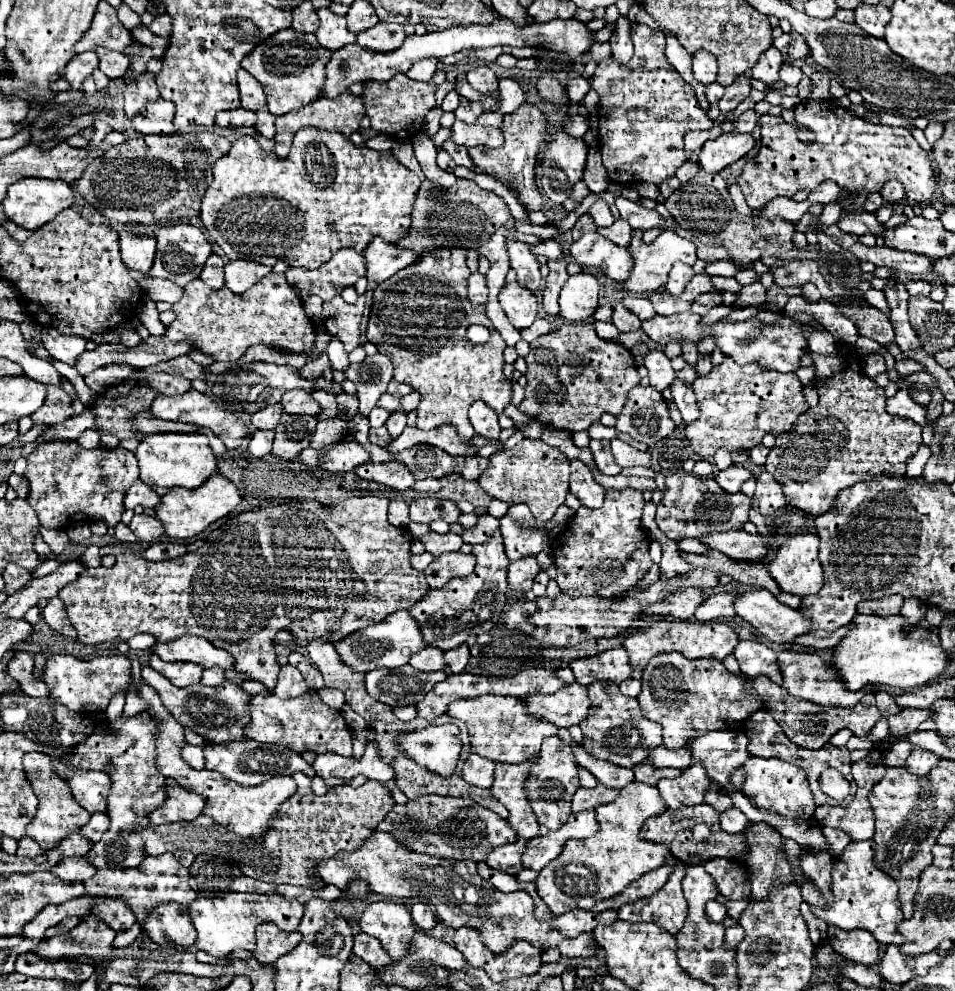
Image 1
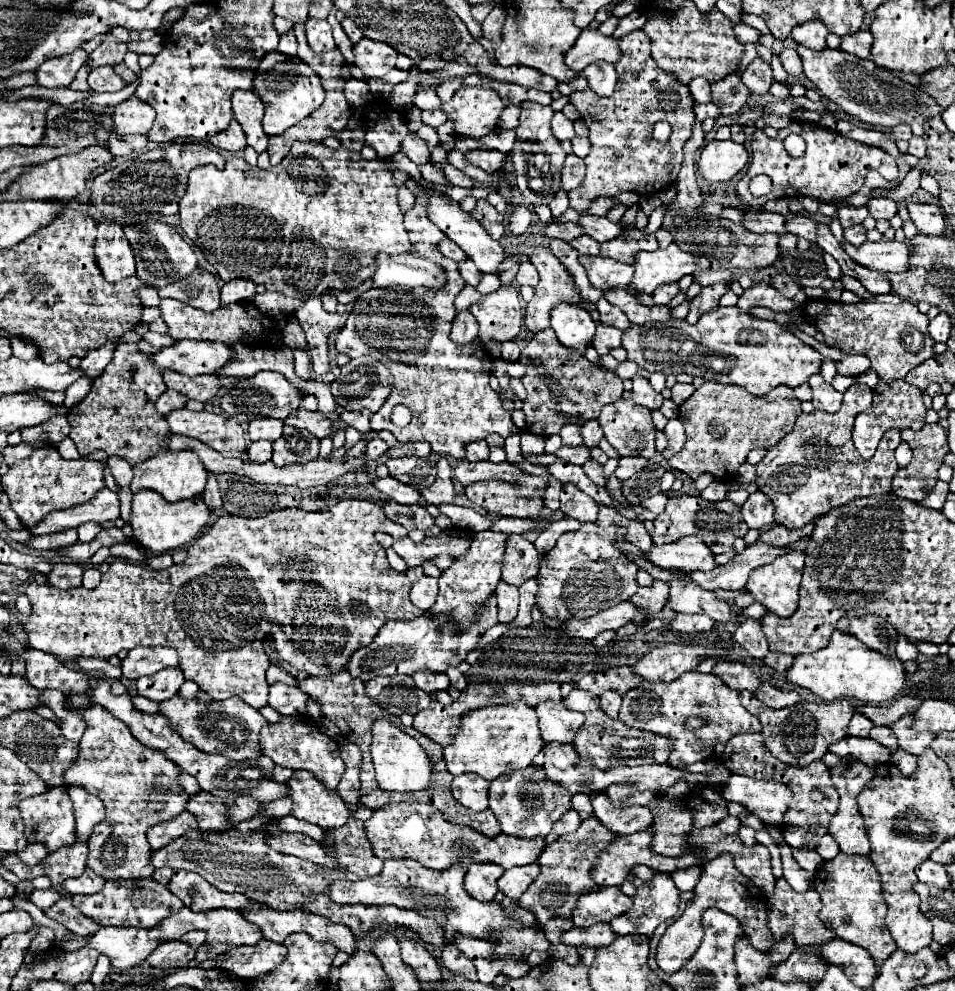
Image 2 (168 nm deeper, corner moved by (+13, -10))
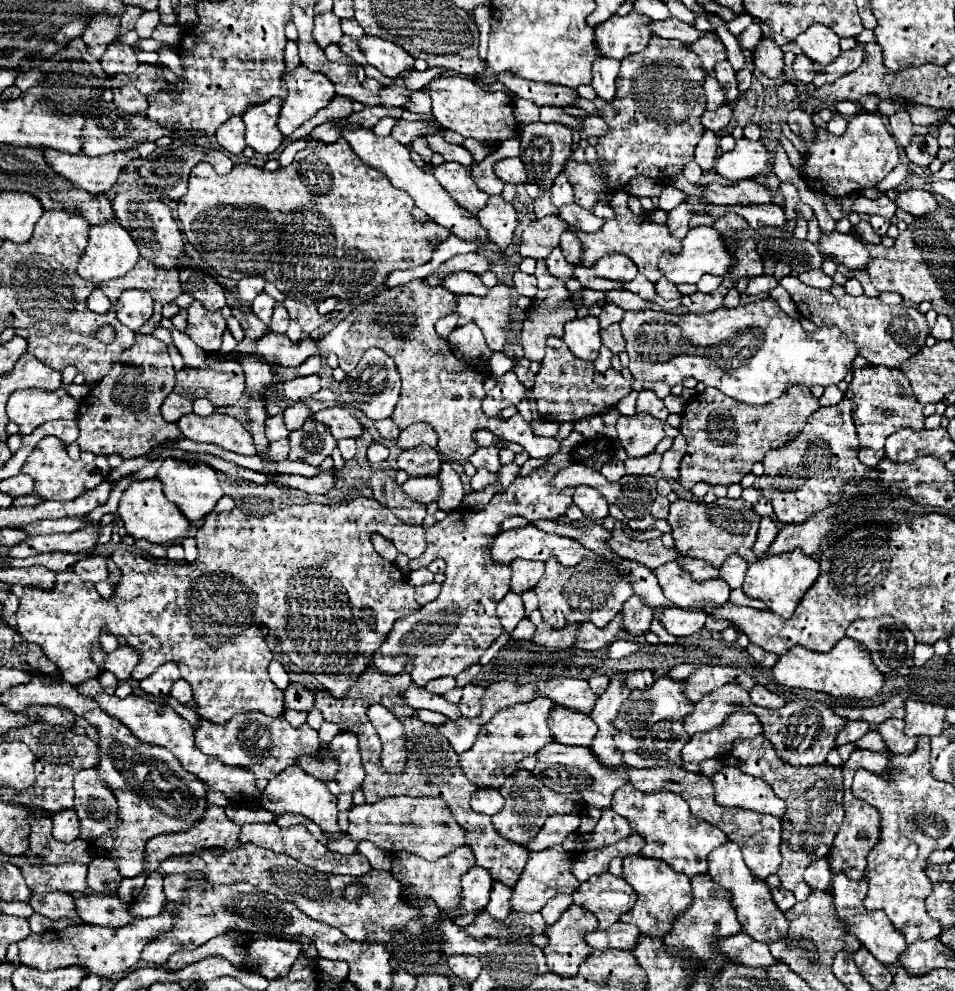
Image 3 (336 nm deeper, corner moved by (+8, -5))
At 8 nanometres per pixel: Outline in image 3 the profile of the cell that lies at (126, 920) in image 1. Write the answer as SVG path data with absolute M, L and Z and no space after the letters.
M52 892L52 894L46 894L46 896L38 896L38 894L32 894L30 898L30 906L34 908L34 912L50 918L50 920L60 920L64 916L76 920L78 924L82 924L82 920L78 920L74 916L74 898L72 896L66 896L62 892Z

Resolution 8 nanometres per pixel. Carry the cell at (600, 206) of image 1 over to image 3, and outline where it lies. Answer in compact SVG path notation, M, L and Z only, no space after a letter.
M546 216L542 220L532 222L524 232L522 232L522 240L520 240L520 256L522 258L534 258L534 260L542 260L546 258L556 246L558 240L562 236L562 232L566 230L566 222L560 222L556 216Z

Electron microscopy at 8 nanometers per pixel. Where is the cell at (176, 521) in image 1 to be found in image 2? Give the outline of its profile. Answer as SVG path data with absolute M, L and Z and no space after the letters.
M141 491L133 495L133 509L129 521L129 525L133 527L133 539L141 547L149 549L153 555L161 555L167 551L175 551L177 547L189 545L209 521L211 509L205 505L203 499L185 499L171 505L157 491Z

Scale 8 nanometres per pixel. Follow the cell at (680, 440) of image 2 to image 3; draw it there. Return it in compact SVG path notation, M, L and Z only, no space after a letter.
M684 436L674 438L674 446L662 456L662 474L664 474L664 478L670 478L670 480L678 482L678 466L680 466L680 460L682 460L684 452L686 452Z

